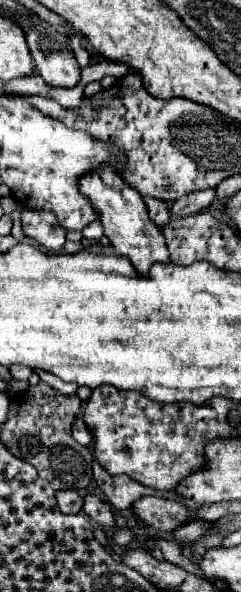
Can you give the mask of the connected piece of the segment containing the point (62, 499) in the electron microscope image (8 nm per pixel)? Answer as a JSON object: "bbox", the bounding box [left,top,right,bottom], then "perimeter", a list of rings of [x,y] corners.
{"bbox":[56,491,82,513],"perimeter":[[[56,491],[58,507],[62,513],[80,513],[82,511],[82,497],[76,491]]]}

